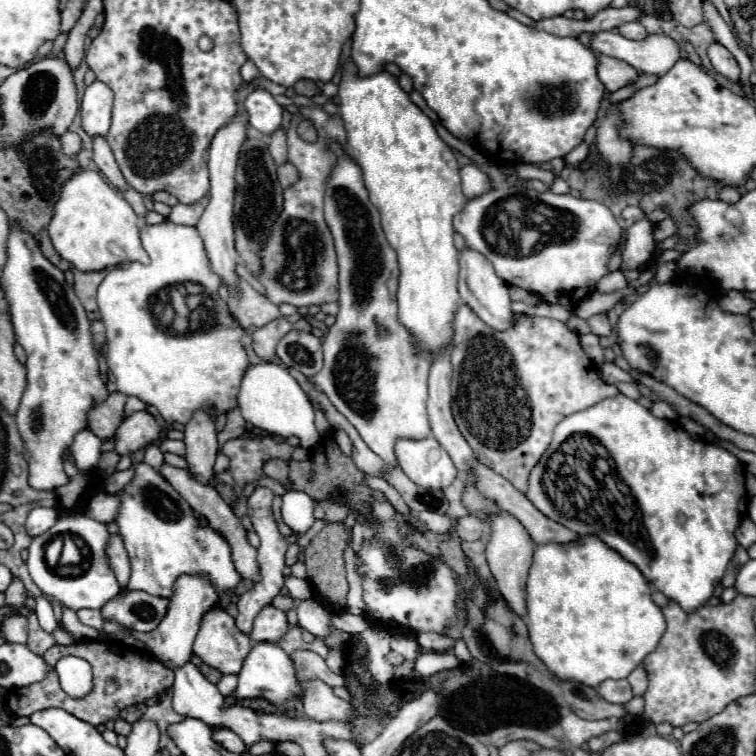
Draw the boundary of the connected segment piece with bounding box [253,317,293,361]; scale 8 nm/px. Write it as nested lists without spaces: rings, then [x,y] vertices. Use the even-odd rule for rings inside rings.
[[[279,317],[279,319],[273,319],[271,323],[267,323],[265,327],[257,329],[253,333],[253,349],[255,353],[269,361],[273,355],[275,355],[275,347],[279,343],[279,339],[283,339],[289,331],[293,329],[293,325],[285,319],[285,317]]]

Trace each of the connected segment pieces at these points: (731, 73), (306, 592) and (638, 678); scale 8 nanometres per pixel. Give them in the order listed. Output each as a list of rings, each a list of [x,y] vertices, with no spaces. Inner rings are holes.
[[[711,43],[707,49],[707,55],[717,73],[721,73],[729,81],[739,81],[739,65],[735,63],[733,55],[721,43]]]
[[[287,577],[287,579],[285,579],[285,587],[289,589],[289,593],[291,593],[295,599],[311,599],[311,597],[313,597],[313,591],[311,591],[311,585],[307,583],[307,579]]]
[[[639,665],[639,667],[627,677],[627,681],[629,681],[631,687],[633,687],[633,695],[643,695],[645,689],[647,689],[647,671],[645,671],[645,667]]]

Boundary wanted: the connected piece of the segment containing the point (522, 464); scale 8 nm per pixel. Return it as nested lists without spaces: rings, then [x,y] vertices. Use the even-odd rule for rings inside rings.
[[[461,307],[453,323],[453,419],[465,441],[471,445],[475,457],[505,477],[517,491],[525,493],[527,475],[531,467],[541,459],[543,451],[549,447],[555,425],[571,413],[583,411],[607,397],[619,395],[619,391],[615,385],[609,385],[599,377],[597,365],[583,353],[579,345],[579,335],[569,331],[561,321],[519,315],[519,323],[515,323],[511,331],[491,331],[469,307]]]

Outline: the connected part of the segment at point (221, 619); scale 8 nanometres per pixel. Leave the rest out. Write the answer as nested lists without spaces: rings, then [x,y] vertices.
[[[211,609],[201,621],[193,653],[223,675],[239,675],[253,643],[223,609]]]

